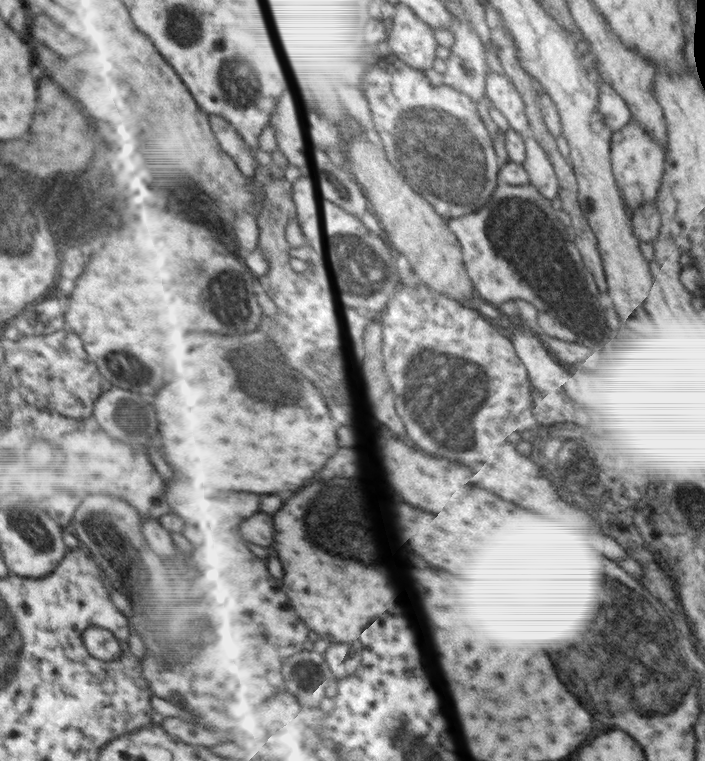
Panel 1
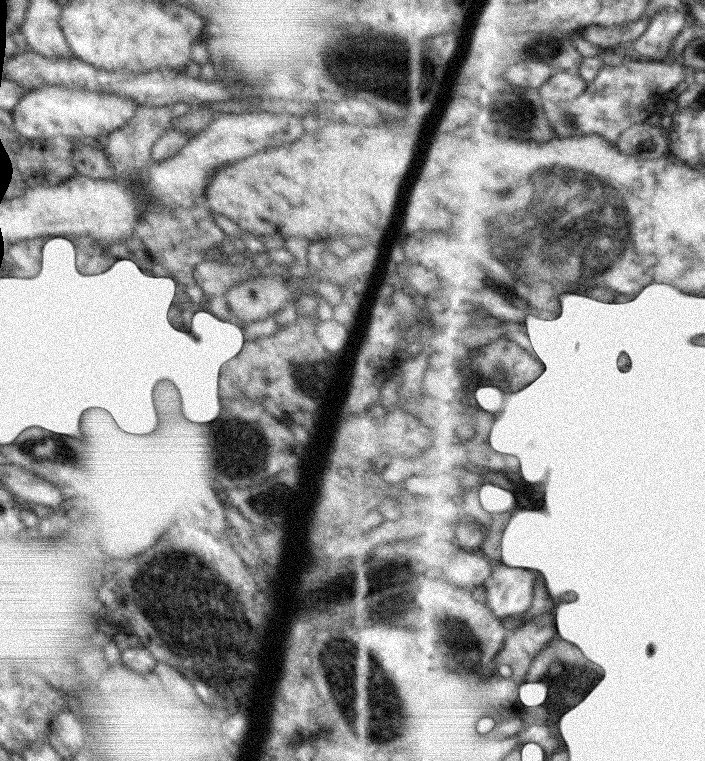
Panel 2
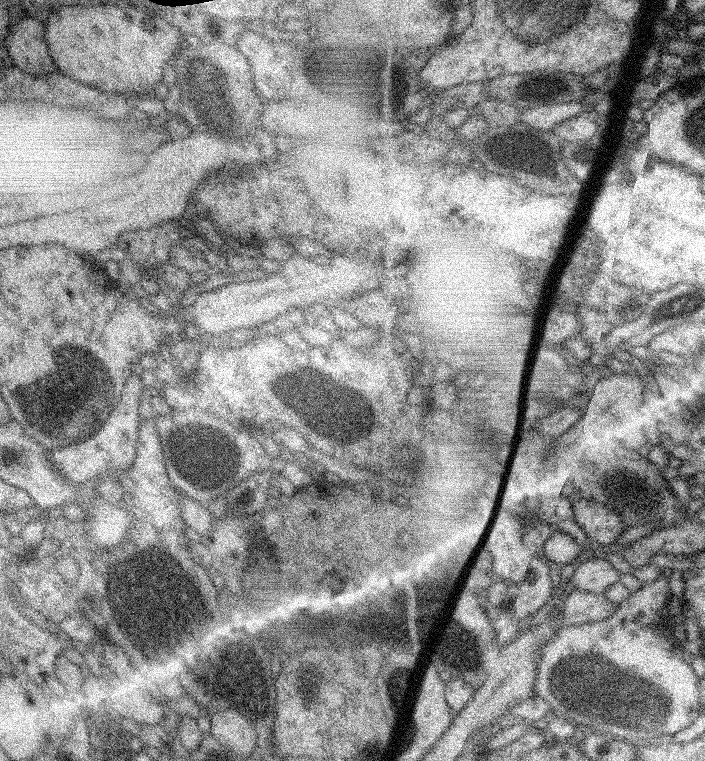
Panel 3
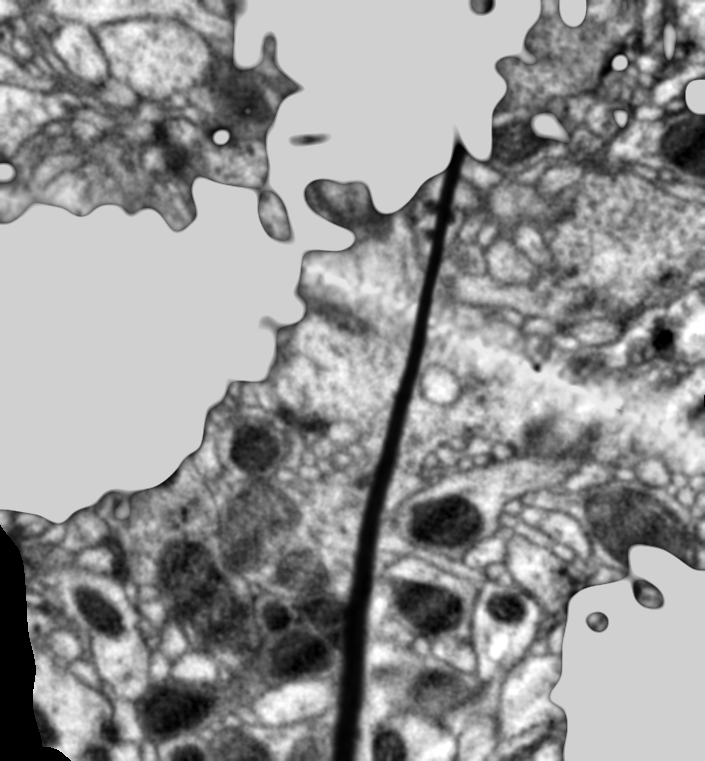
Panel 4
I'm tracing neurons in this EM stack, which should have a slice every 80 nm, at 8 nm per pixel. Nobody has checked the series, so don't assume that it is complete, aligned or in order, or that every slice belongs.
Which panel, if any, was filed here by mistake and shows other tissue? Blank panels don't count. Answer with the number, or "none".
1

